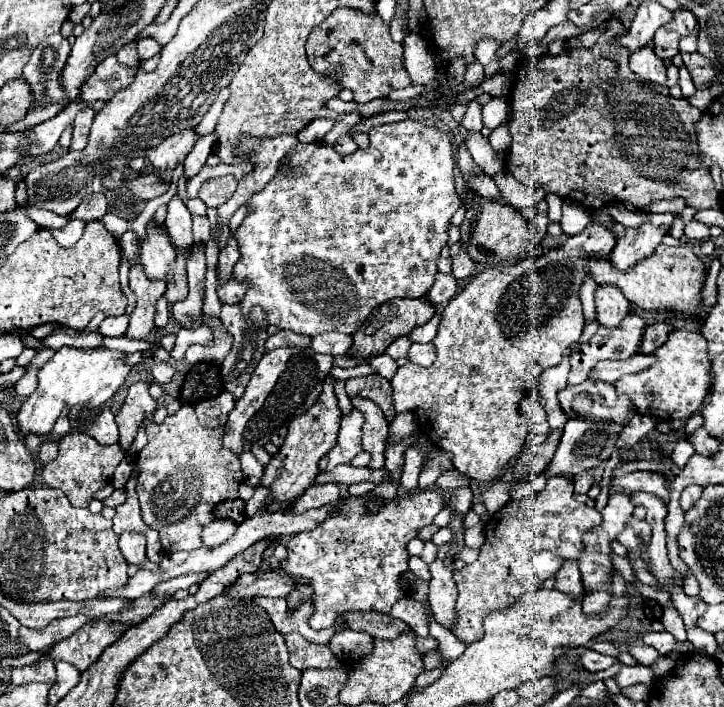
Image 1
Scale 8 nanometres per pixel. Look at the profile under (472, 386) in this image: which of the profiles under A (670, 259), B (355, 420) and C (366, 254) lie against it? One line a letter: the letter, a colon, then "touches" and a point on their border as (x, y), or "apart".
A: touches (591, 262)
B: apart
C: apart

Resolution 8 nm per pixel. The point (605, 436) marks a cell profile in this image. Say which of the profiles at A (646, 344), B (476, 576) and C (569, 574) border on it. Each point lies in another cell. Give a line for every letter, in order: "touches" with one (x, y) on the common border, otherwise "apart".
A: apart
B: touches (554, 475)
C: apart

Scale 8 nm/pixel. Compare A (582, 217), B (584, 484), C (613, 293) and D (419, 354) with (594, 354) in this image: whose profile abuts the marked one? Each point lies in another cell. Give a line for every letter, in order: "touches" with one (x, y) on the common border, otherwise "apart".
A: apart
B: apart
C: touches (607, 327)
D: apart

